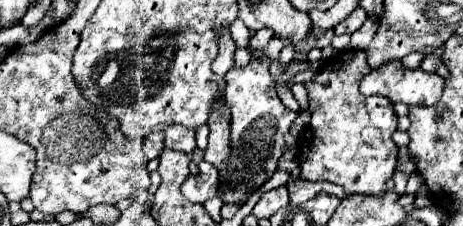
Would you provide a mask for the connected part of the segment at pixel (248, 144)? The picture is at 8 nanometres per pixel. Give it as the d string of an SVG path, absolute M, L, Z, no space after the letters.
M251 58L243 68L231 68L225 74L227 92L225 100L231 108L231 186L259 188L277 170L277 160L285 150L283 136L297 118L297 112L283 106L277 96L275 82L269 72L269 58Z

